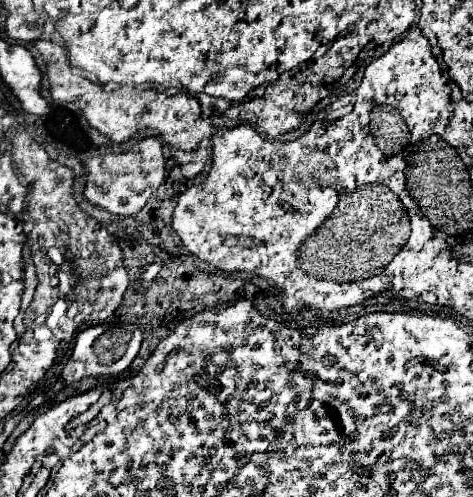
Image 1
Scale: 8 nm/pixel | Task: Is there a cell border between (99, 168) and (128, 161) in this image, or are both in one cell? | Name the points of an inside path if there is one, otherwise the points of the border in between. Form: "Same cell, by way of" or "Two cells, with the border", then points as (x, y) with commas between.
Same cell, by way of (113, 167)

